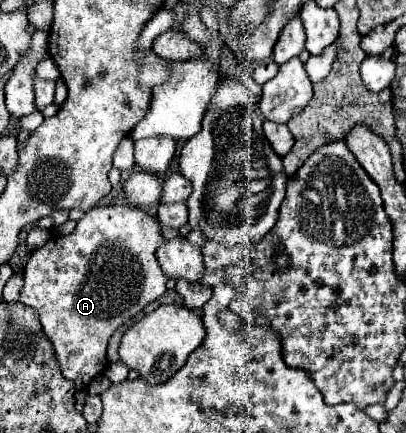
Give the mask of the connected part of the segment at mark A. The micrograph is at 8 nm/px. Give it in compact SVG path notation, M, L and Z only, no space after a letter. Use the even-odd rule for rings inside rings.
M127 204L95 206L83 214L77 228L67 236L49 238L41 248L33 250L23 270L23 288L19 302L37 310L43 332L55 348L61 372L75 382L77 390L89 386L89 382L107 368L107 342L111 334L123 326L129 318L143 312L143 308L165 294L167 276L157 262L157 248L165 242L159 222L145 210L131 208Z

